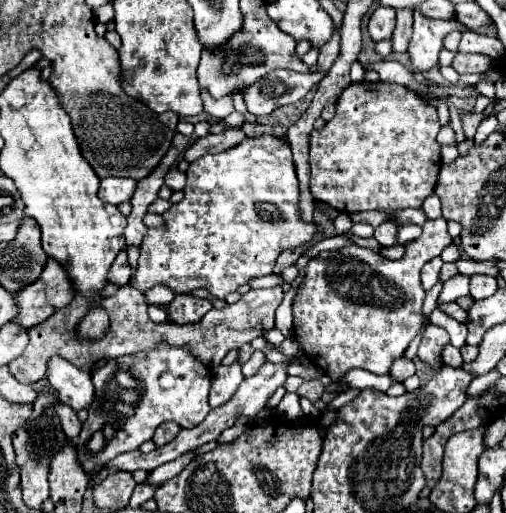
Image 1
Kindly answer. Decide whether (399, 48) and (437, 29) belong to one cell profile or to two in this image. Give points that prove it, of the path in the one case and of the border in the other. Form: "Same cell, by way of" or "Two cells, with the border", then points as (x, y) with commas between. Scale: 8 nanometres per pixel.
Two cells, with the border (406, 55), (409, 48), (411, 35), (413, 32), (413, 9)

